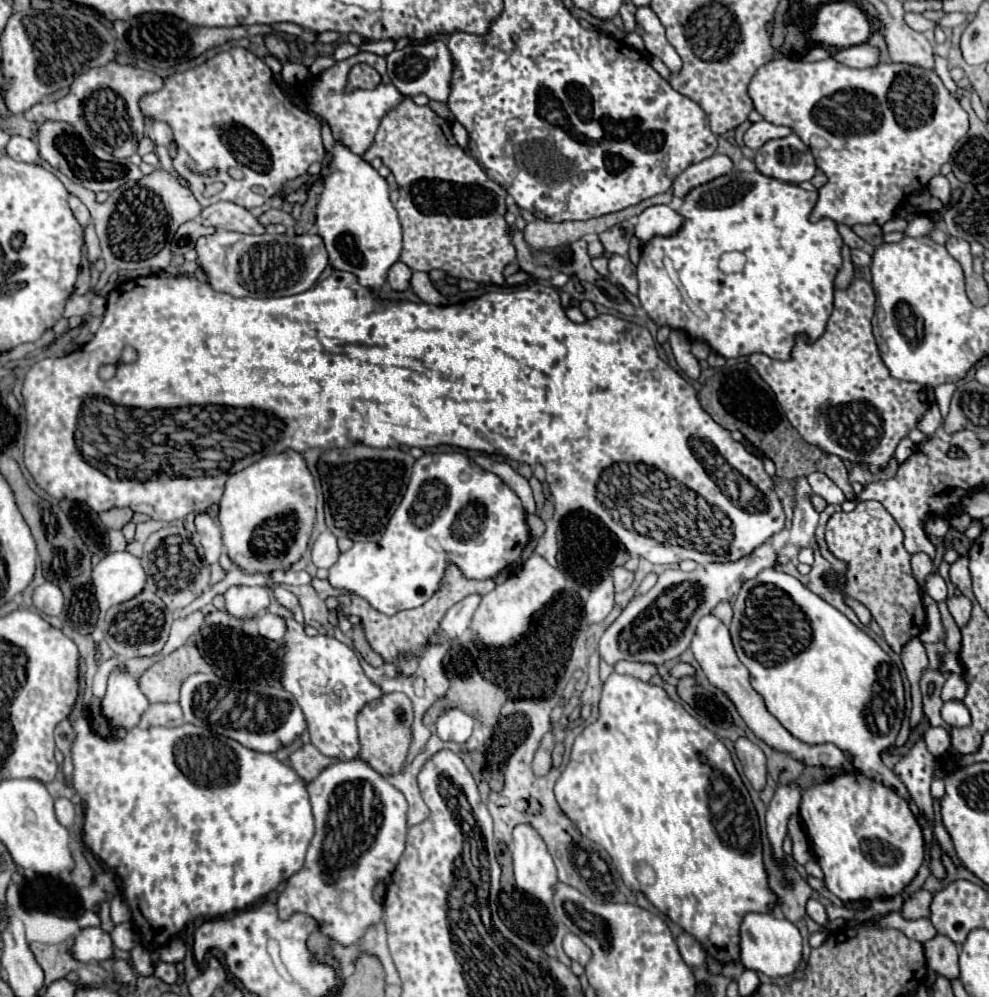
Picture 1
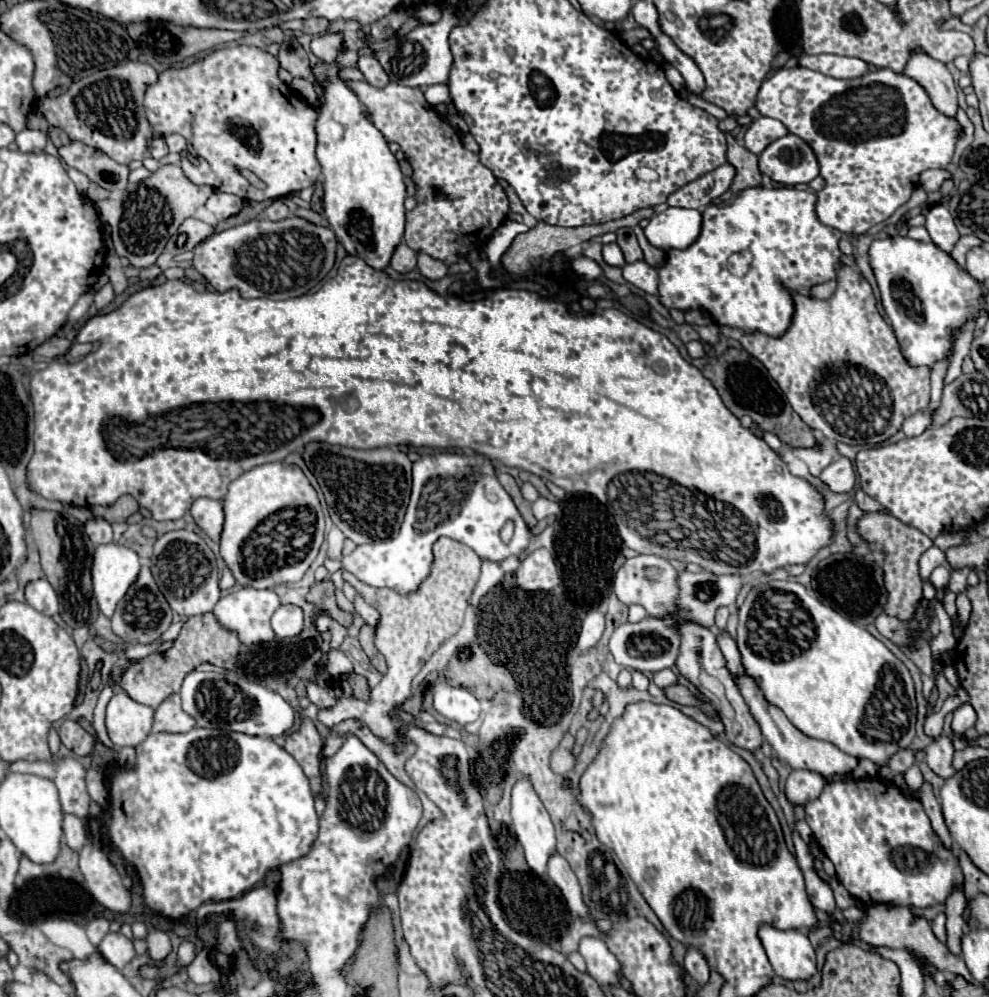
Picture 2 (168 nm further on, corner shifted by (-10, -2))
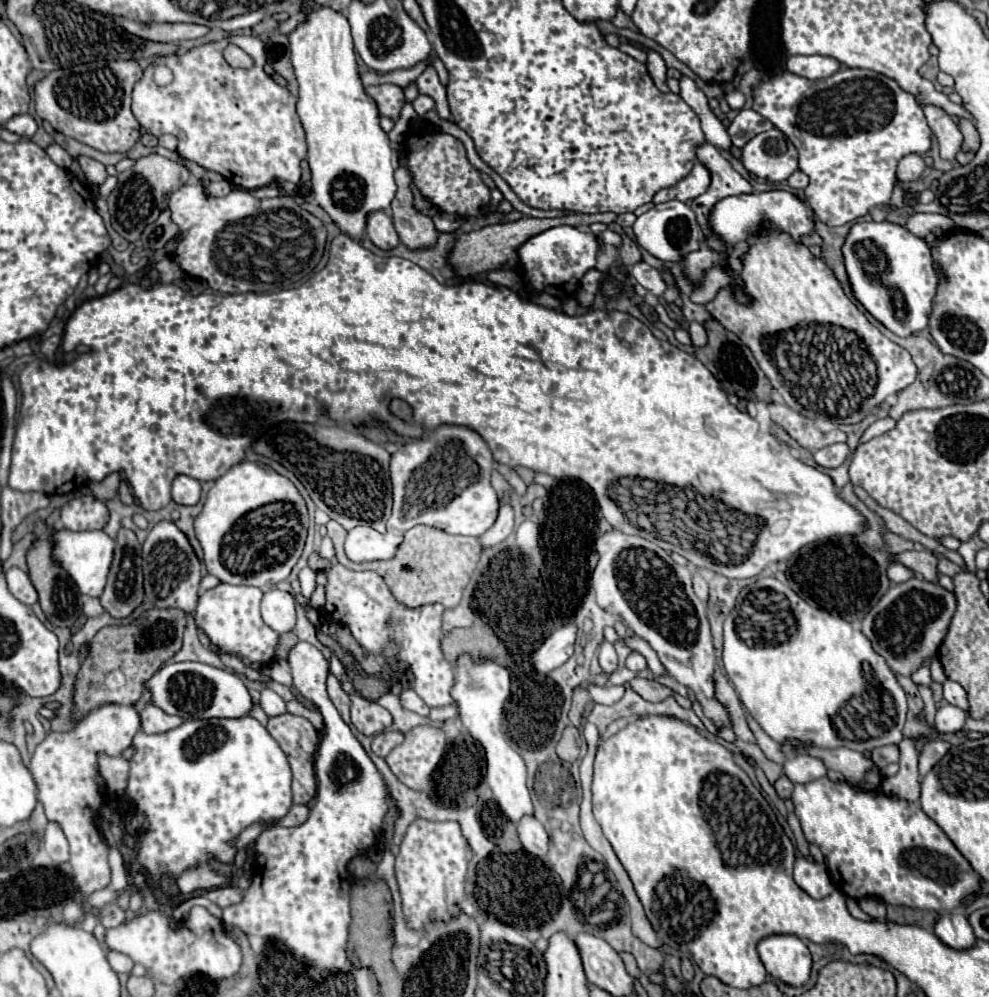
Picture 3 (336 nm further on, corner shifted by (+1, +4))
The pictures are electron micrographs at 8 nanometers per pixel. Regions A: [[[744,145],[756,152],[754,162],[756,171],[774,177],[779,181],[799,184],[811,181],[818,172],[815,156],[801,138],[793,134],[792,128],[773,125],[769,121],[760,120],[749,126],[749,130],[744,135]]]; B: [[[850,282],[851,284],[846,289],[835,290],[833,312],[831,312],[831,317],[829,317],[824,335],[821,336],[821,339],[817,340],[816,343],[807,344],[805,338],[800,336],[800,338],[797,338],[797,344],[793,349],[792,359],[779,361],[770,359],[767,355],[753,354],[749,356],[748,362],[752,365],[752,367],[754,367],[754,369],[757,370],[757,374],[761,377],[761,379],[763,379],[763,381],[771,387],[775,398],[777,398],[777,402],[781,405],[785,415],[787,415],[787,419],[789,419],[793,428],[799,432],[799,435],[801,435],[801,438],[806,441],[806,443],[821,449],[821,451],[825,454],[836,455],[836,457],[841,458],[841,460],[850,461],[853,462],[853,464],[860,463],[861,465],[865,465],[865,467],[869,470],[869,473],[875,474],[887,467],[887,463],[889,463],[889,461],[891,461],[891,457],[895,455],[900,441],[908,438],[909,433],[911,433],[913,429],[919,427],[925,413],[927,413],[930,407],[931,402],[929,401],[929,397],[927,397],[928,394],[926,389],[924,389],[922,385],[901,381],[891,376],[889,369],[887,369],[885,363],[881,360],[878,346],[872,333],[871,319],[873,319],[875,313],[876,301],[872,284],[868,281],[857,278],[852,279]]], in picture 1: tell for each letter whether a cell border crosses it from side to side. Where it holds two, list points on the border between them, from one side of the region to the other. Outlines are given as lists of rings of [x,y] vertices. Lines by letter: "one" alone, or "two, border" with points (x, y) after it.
A: two, border (792, 134), (768, 140), (756, 152)
B: one

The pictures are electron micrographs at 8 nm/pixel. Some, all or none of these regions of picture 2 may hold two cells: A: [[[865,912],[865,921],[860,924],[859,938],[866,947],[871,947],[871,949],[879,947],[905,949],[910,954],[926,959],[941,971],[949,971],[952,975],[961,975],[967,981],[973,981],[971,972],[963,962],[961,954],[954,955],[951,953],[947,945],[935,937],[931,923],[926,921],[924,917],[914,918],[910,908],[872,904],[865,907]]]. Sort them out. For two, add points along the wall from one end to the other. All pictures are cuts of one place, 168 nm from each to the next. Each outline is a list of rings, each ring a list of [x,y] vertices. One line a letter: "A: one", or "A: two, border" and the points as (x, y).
A: one

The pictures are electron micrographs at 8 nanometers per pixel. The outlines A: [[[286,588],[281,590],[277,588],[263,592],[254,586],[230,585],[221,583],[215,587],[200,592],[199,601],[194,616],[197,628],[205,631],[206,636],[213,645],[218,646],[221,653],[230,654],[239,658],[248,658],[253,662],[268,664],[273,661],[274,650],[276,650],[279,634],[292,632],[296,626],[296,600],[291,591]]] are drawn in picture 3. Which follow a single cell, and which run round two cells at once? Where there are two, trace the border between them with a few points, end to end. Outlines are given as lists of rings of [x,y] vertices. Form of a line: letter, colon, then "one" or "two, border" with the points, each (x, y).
A: two, border (264, 592), (261, 597), (261, 618), (278, 634)

